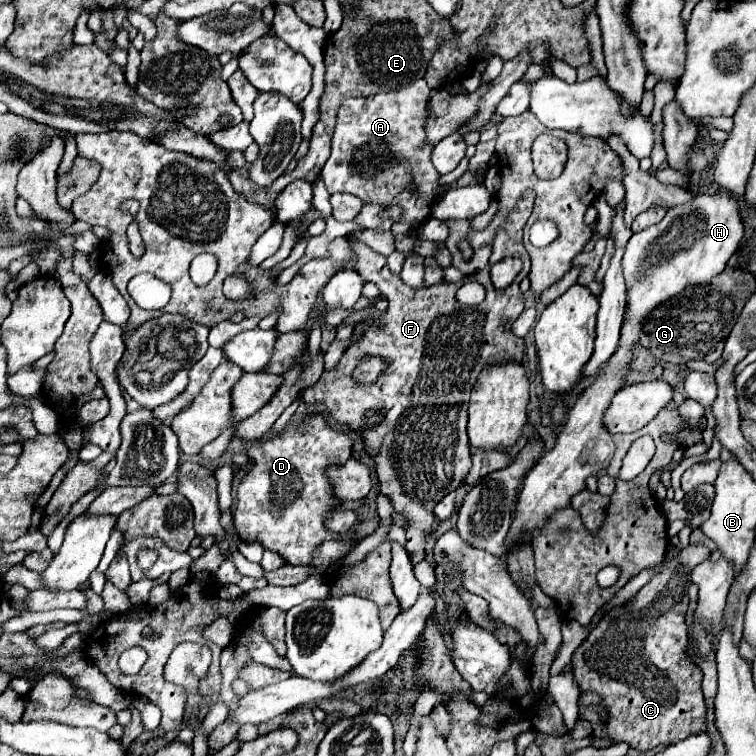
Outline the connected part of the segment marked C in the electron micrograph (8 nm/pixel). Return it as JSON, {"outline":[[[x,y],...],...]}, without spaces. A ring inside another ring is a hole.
{"outline":[[[702,543],[678,549],[672,561],[666,561],[658,573],[630,599],[626,605],[612,609],[602,617],[588,639],[578,647],[572,657],[574,675],[580,691],[596,691],[602,697],[602,705],[608,713],[602,727],[600,715],[594,709],[580,707],[580,717],[590,721],[594,733],[612,737],[614,741],[624,741],[636,751],[650,751],[654,747],[668,747],[672,743],[684,741],[694,733],[704,731],[704,695],[702,695],[702,671],[684,657],[684,647],[688,643],[688,631],[684,615],[688,609],[688,585],[692,569],[710,557],[710,549]]]}

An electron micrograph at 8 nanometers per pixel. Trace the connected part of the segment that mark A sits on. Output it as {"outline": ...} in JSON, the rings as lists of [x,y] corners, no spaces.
{"outline":[[[424,79],[406,85],[400,91],[378,93],[366,99],[346,99],[338,109],[338,121],[332,137],[332,153],[322,167],[322,179],[326,183],[328,193],[352,193],[360,197],[364,203],[382,203],[402,205],[404,221],[424,223],[424,211],[432,211],[432,203],[438,191],[438,171],[430,161],[432,147],[424,145],[424,119],[428,115],[428,83]]]}

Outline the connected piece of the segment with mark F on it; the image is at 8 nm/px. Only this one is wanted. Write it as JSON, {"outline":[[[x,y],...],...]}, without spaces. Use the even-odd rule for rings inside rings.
{"outline":[[[346,235],[350,249],[354,251],[354,269],[358,267],[358,273],[362,279],[372,281],[380,293],[388,293],[390,305],[384,313],[384,317],[374,317],[364,323],[358,323],[356,329],[366,329],[360,343],[346,349],[338,361],[338,365],[332,371],[324,371],[320,381],[314,385],[314,395],[318,403],[322,403],[326,409],[330,409],[330,415],[338,423],[346,423],[350,429],[360,431],[366,439],[368,453],[374,457],[376,473],[380,479],[380,491],[388,493],[392,497],[392,505],[396,513],[404,513],[408,517],[408,551],[412,553],[412,563],[418,563],[424,559],[424,543],[426,535],[436,529],[438,519],[432,513],[432,507],[450,491],[456,491],[460,483],[464,481],[468,467],[470,467],[470,443],[466,435],[466,421],[468,421],[468,401],[470,401],[470,389],[482,371],[484,365],[492,363],[504,363],[504,361],[522,361],[524,357],[524,339],[516,337],[510,327],[518,319],[518,315],[524,311],[524,297],[520,290],[520,282],[528,276],[530,271],[529,255],[522,259],[522,271],[516,276],[512,285],[504,291],[496,291],[490,283],[489,268],[480,273],[474,273],[466,279],[480,281],[485,288],[486,297],[476,307],[464,307],[456,301],[456,291],[462,283],[436,283],[432,287],[424,289],[412,289],[400,281],[398,275],[392,275],[386,267],[386,257],[372,251],[366,243],[358,241],[356,237]],[[364,355],[382,355],[388,361],[388,369],[384,375],[372,383],[372,385],[360,385],[352,379],[352,369]]]}

